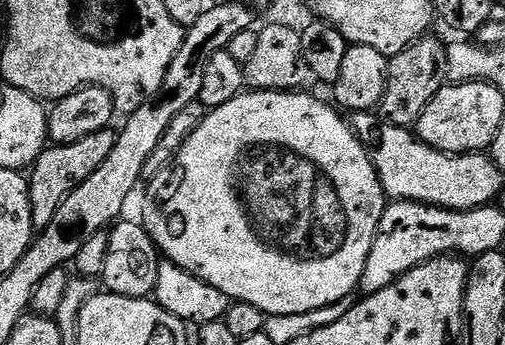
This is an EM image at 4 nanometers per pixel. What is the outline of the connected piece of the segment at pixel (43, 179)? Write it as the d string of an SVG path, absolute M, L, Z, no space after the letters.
M104 128L95 134L87 134L87 138L79 138L79 142L53 144L39 154L37 161L31 165L33 176L28 177L34 229L45 228L51 222L51 218L55 218L55 210L59 210L61 203L78 186L87 182L87 178L91 178L91 174L95 174L95 170L99 170L99 166L103 166L107 154L111 154L111 150L115 150L116 141L117 132Z

